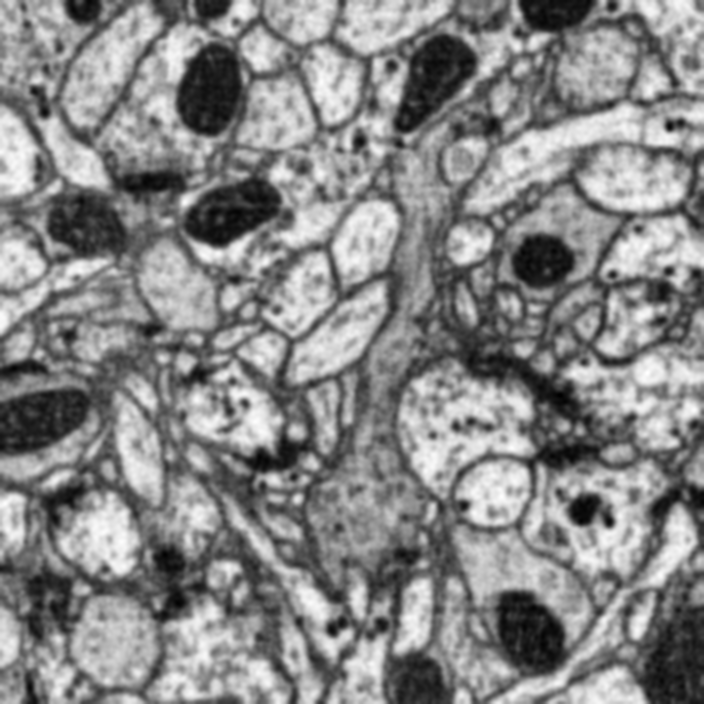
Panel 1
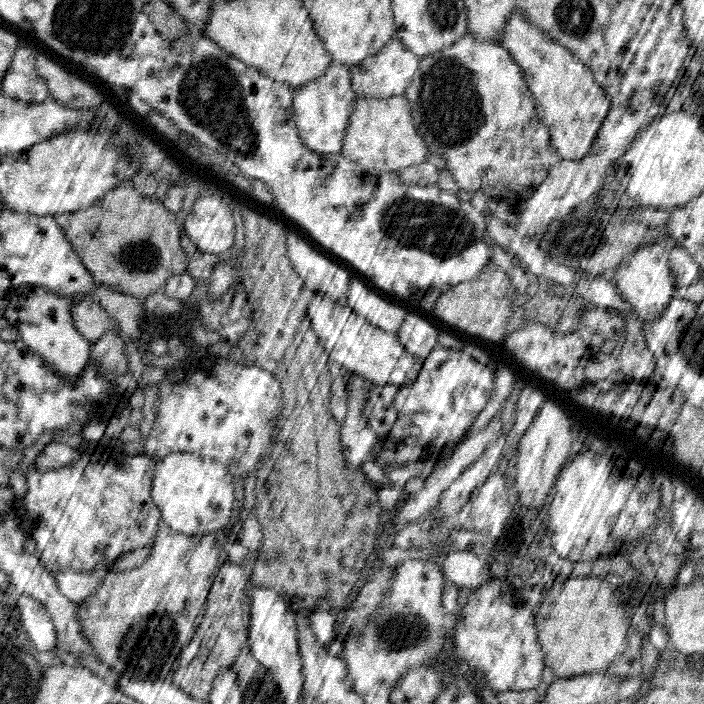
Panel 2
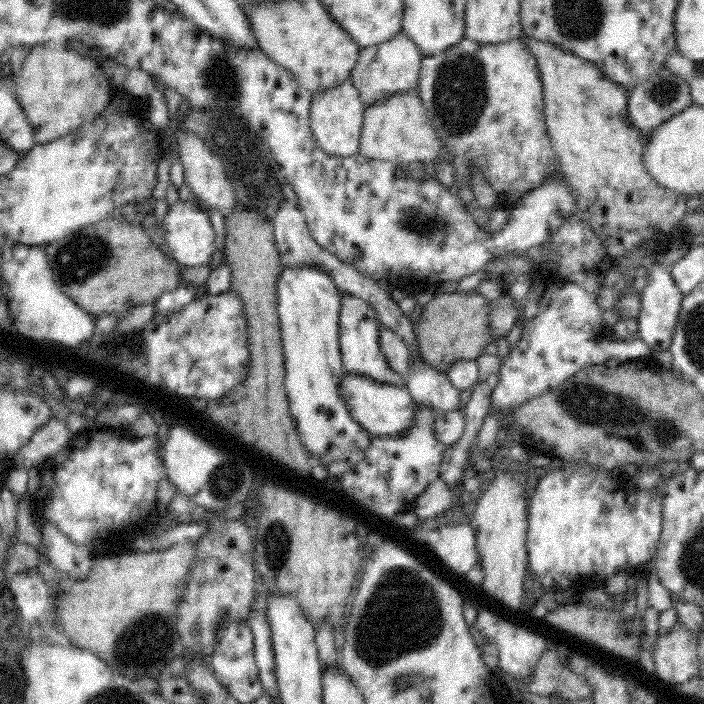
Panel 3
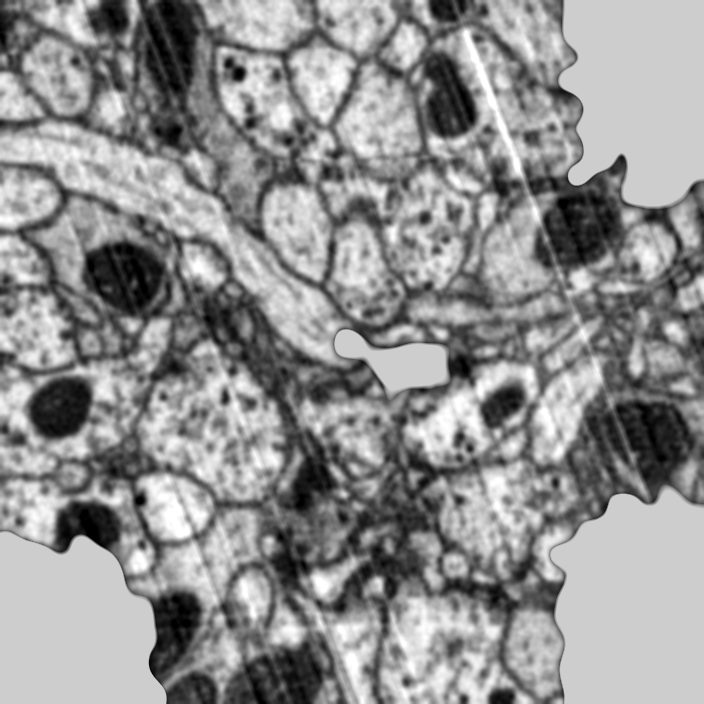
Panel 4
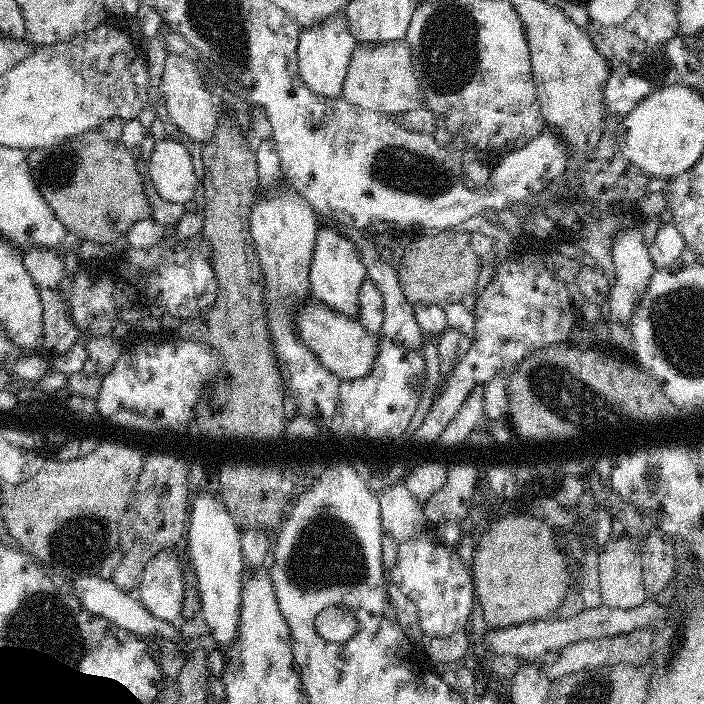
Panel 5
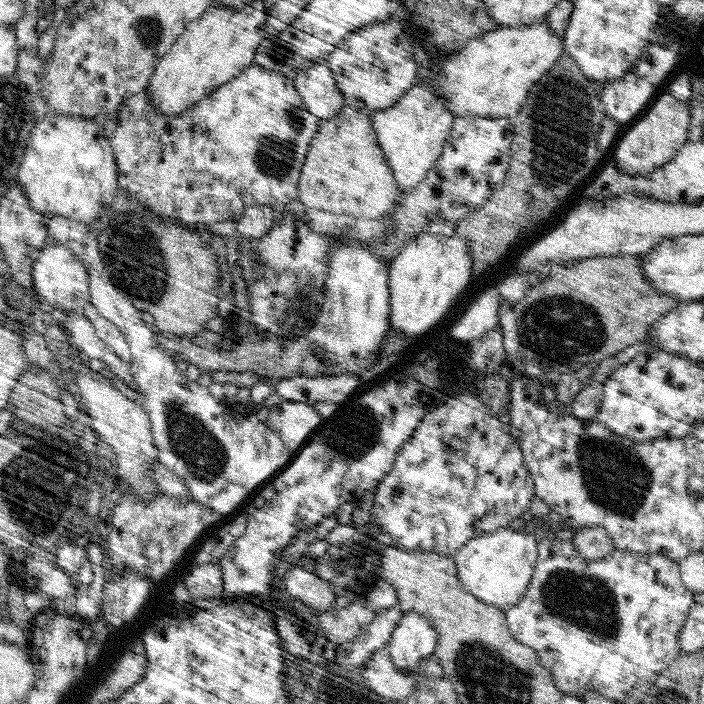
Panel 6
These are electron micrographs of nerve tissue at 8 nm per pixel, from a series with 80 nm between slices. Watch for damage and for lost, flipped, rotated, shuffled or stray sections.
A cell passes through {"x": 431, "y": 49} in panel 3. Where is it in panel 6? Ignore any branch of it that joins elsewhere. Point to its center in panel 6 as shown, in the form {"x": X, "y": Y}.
{"x": 334, "y": 10}

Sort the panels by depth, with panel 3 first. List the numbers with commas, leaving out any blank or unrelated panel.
3, 5, 2, 1, 4, 6

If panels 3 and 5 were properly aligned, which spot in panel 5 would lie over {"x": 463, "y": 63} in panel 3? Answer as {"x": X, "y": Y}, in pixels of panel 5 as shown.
{"x": 456, "y": 18}

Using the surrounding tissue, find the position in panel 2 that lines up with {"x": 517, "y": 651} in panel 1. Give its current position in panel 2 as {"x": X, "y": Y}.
{"x": 165, "y": 659}

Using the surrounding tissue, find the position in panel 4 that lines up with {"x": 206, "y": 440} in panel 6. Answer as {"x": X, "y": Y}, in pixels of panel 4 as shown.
{"x": 492, "y": 396}

